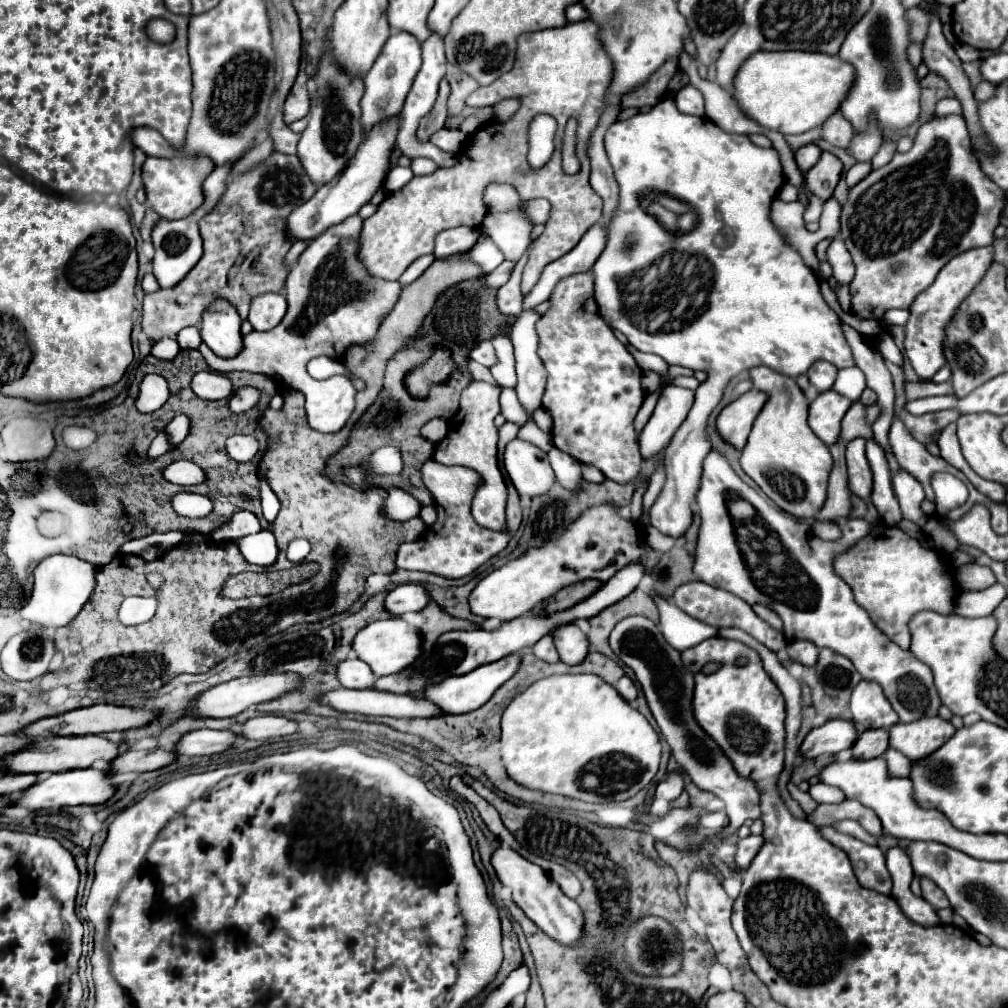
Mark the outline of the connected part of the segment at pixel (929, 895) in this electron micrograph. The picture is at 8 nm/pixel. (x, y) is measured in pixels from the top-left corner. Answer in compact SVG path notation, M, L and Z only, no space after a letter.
M920 878L920 880L922 880L920 882L922 884L922 896L924 896L926 902L930 902L936 910L940 910L940 908L950 908L952 910L948 898L944 898L944 892L934 882L928 882L928 878Z

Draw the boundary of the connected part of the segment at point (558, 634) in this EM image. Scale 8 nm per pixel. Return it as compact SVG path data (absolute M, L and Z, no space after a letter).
M576 624L558 626L558 630L552 630L552 638L554 638L554 646L556 646L562 662L578 664L586 658L588 640Z

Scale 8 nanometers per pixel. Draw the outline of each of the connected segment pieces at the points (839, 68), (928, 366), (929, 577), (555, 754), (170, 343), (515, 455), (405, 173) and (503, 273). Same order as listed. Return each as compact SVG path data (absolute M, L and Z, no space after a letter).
M758 50L736 72L730 96L740 112L760 124L762 128L776 130L784 136L802 134L820 126L832 114L854 80L854 68L838 56L820 52L768 52Z
M984 246L984 248L972 248L964 254L954 256L936 276L934 284L928 286L918 298L916 302L910 306L910 320L906 324L906 354L910 358L912 368L916 370L916 374L922 380L930 380L944 364L944 334L946 334L946 326L952 320L952 316L956 314L958 306L968 298L968 294L972 292L972 288L978 286L978 282L984 278L984 274L988 272L988 266L992 266L994 262L994 248L992 246Z
M880 520L872 522L872 534L862 538L852 550L846 550L834 558L834 570L852 588L856 602L870 614L872 622L900 648L908 650L910 632L908 620L920 610L936 610L938 614L954 614L956 608L956 582L962 590L982 590L996 582L990 568L978 564L964 564L952 570L952 562L946 554L924 548L910 534L886 534L888 526Z
M562 674L562 676L548 676L544 680L534 682L528 690L518 694L508 704L508 708L504 710L500 740L502 740L502 762L506 764L506 770L508 770L510 778L514 778L516 782L520 782L522 786L528 786L532 790L562 794L562 796L578 798L578 800L584 800L584 802L620 802L620 800L632 798L638 790L646 788L650 784L650 780L654 778L654 774L658 772L660 750L662 750L658 732L648 724L648 720L636 708L632 708L628 702L624 702L624 698L620 698L620 692L614 686L608 686L596 674Z
M162 338L162 340L158 340L158 342L154 344L152 356L156 356L158 360L172 360L172 358L176 358L176 354L178 354L180 350L180 346L178 346L176 340L172 340L172 338Z
M514 438L504 452L504 468L520 496L540 496L556 482L544 450Z
M397 165L387 175L385 189L388 192L394 192L403 188L412 178L414 174L410 167Z
M504 260L494 272L482 274L482 278L484 278L484 282L488 282L488 286L492 286L494 290L498 290L500 286L504 286L504 284L508 282L512 268L514 268L514 262L506 262L506 260Z

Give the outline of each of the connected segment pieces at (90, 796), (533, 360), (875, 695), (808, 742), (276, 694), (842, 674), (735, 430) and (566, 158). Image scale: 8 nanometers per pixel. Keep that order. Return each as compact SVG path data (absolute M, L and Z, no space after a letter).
M80 768L80 770L66 770L56 772L44 778L42 782L24 790L22 796L16 798L16 806L28 806L36 810L50 810L50 808L64 808L64 806L78 806L78 804L106 804L116 794L118 784L112 782L112 770L108 768Z
M524 310L512 328L512 344L518 376L516 394L526 414L534 414L534 410L542 406L540 398L544 394L544 382L546 382L546 370L536 354L538 336L534 324L538 318L540 314L536 314L534 310Z
M862 680L850 700L850 712L854 722L862 722L866 728L892 728L898 722L898 714L884 698L882 688L876 682Z
M830 720L820 728L814 728L802 742L800 754L806 760L814 760L822 754L838 754L854 744L858 738L856 728L848 720Z
M258 674L250 678L236 678L226 684L218 684L204 694L200 694L194 702L194 708L190 710L190 716L202 716L202 718L230 718L246 710L250 704L262 704L276 700L288 692L294 692L300 688L300 674Z
M828 648L820 650L814 670L816 670L816 676L818 676L824 692L834 698L838 698L840 692L844 692L844 690L852 690L862 680L862 676L858 674L858 670L854 668L854 664L848 658L844 658L842 654L836 654L834 650L828 650Z
M748 390L738 400L730 402L716 420L716 430L722 436L722 440L730 442L736 450L742 450L746 444L746 438L750 434L752 422L758 416L766 402L766 394L760 390Z
M570 118L566 124L564 140L562 140L562 166L566 174L576 174L580 168L578 158L574 154L574 138L576 138L576 120Z

